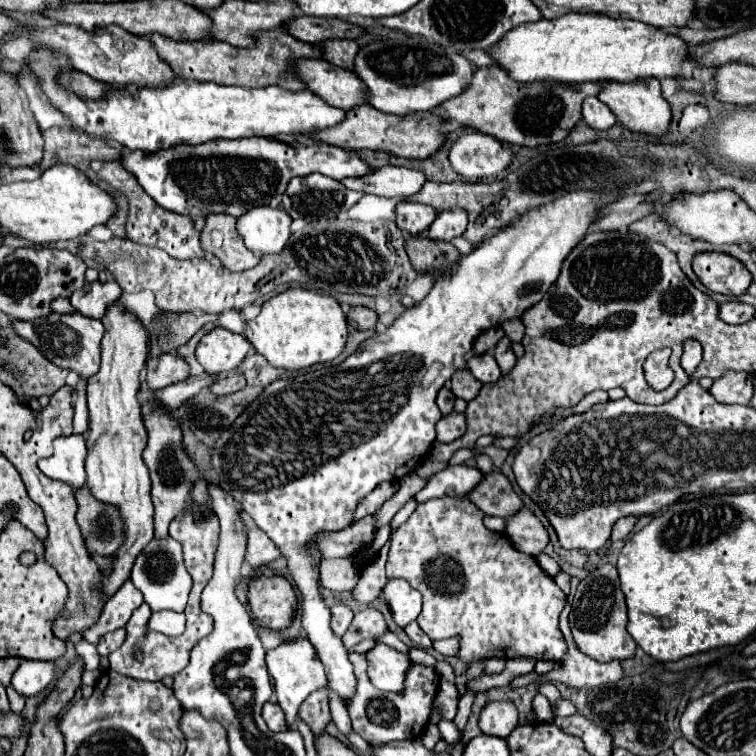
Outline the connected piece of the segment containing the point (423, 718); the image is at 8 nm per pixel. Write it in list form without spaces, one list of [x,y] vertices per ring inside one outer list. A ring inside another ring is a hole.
[[[349,652],[349,660],[353,662],[355,676],[359,680],[357,692],[351,698],[351,704],[347,706],[353,730],[365,738],[371,746],[383,746],[387,742],[395,740],[407,740],[421,736],[425,730],[425,724],[429,722],[431,714],[431,700],[439,688],[439,676],[435,672],[435,666],[421,666],[421,664],[411,664],[407,674],[405,674],[405,688],[403,692],[383,692],[375,688],[367,676],[367,660],[365,654]]]

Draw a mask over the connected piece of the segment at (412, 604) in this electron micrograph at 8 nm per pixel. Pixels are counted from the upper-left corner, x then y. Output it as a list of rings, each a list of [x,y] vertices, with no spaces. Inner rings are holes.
[[[397,578],[387,580],[387,584],[383,588],[383,596],[389,604],[393,620],[401,628],[407,626],[409,622],[417,620],[417,616],[421,612],[421,596],[405,580],[397,580]]]

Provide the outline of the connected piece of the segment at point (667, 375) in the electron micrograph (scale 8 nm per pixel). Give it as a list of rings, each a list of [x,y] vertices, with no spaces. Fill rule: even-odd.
[[[659,350],[659,352],[653,352],[647,362],[645,362],[645,376],[647,376],[647,382],[651,382],[651,386],[655,390],[663,390],[671,384],[673,380],[673,372],[667,364],[669,360],[669,354],[667,350]]]

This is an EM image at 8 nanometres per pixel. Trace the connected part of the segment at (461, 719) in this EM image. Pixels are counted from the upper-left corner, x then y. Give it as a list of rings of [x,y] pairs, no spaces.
[[[467,692],[467,694],[463,694],[461,698],[459,698],[459,710],[457,710],[457,716],[455,716],[455,724],[459,726],[459,730],[463,732],[463,728],[465,728],[465,722],[467,722],[467,716],[469,716],[469,712],[471,712],[471,704],[473,704],[473,692]]]

